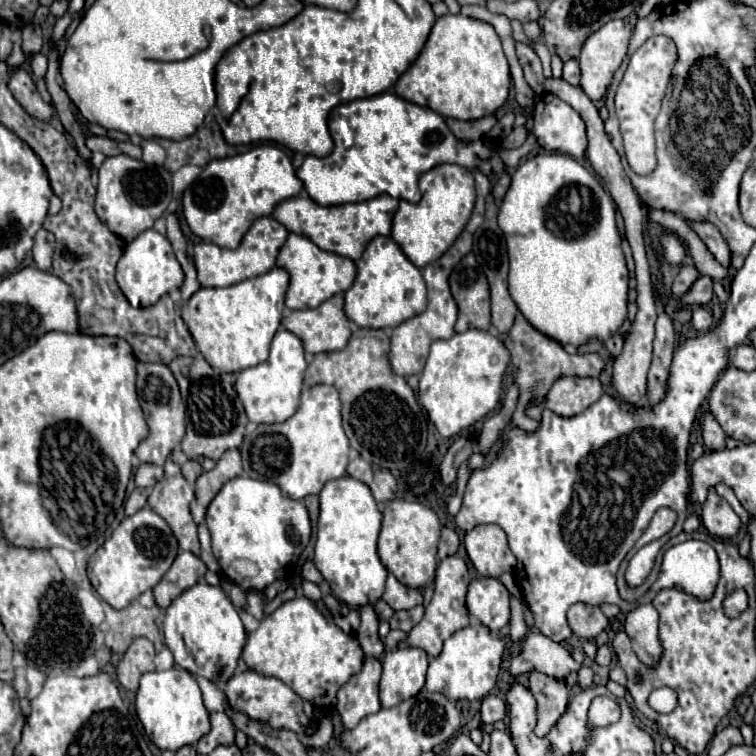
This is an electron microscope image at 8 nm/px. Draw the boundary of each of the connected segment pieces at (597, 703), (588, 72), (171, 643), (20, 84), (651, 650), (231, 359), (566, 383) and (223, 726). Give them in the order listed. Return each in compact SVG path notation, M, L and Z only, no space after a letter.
M596 697L590 711L596 711L596 713L588 713L590 721L588 721L588 727L606 727L614 721L620 719L620 707L616 701L612 701L610 697Z
M612 19L608 21L604 27L600 27L600 31L592 33L584 47L582 47L582 53L580 53L580 69L582 69L582 81L580 81L580 87L584 89L584 93L596 101L596 99L602 99L606 95L606 89L612 81L612 75L614 71L620 67L626 51L628 51L628 41L630 41L630 35L632 35L632 27L628 25L628 21L624 19Z
M206 581L196 583L172 601L172 605L166 609L162 633L176 665L192 675L212 681L220 689L224 689L224 683L228 683L228 679L234 675L246 643L246 631L236 607L220 587L212 587Z
M16 69L14 75L10 77L10 83L8 83L14 99L36 119L44 119L48 121L54 113L54 107L50 103L44 103L38 89L36 89L36 83L30 75L28 69Z
M638 605L624 619L624 631L632 639L632 647L636 655L646 663L654 665L660 655L660 641L658 641L658 611L648 605Z
M274 267L264 275L224 289L198 289L182 305L180 315L192 333L198 351L204 355L210 367L220 369L222 373L236 373L268 359L272 337L280 327L286 289L288 273L280 267Z
M560 377L546 395L544 405L562 417L582 413L604 393L598 379L592 377Z
M224 711L222 713L210 713L210 723L212 723L210 733L204 735L196 745L198 753L212 753L218 745L234 745L236 729Z

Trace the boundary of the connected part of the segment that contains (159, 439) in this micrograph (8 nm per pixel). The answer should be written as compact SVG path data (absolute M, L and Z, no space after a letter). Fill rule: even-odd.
M138 363L138 397L146 413L150 435L138 445L136 457L142 463L164 465L172 449L182 441L186 431L186 404L180 397L178 383L168 365L162 363Z

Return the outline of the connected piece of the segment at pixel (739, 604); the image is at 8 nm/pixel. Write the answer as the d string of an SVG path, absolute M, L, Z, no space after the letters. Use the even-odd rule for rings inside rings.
M738 589L733 591L722 603L722 607L724 607L724 613L728 615L728 617L738 617L740 613L744 613L746 611L746 607L748 607L748 596L743 589Z

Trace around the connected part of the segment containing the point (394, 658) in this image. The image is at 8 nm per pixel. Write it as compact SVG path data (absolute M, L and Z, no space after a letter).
M398 647L396 651L390 651L382 657L382 679L380 679L380 703L382 707L394 707L400 705L404 699L410 699L420 693L426 681L426 669L428 669L428 655L426 651L420 651L418 647Z

